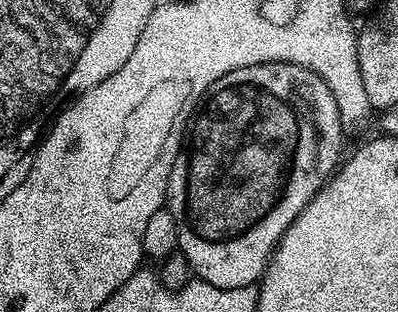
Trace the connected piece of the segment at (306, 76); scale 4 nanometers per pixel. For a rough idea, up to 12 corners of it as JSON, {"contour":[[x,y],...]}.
{"contour":[[294,63],[209,87],[170,182],[200,282],[254,286],[329,182],[331,89]]}

